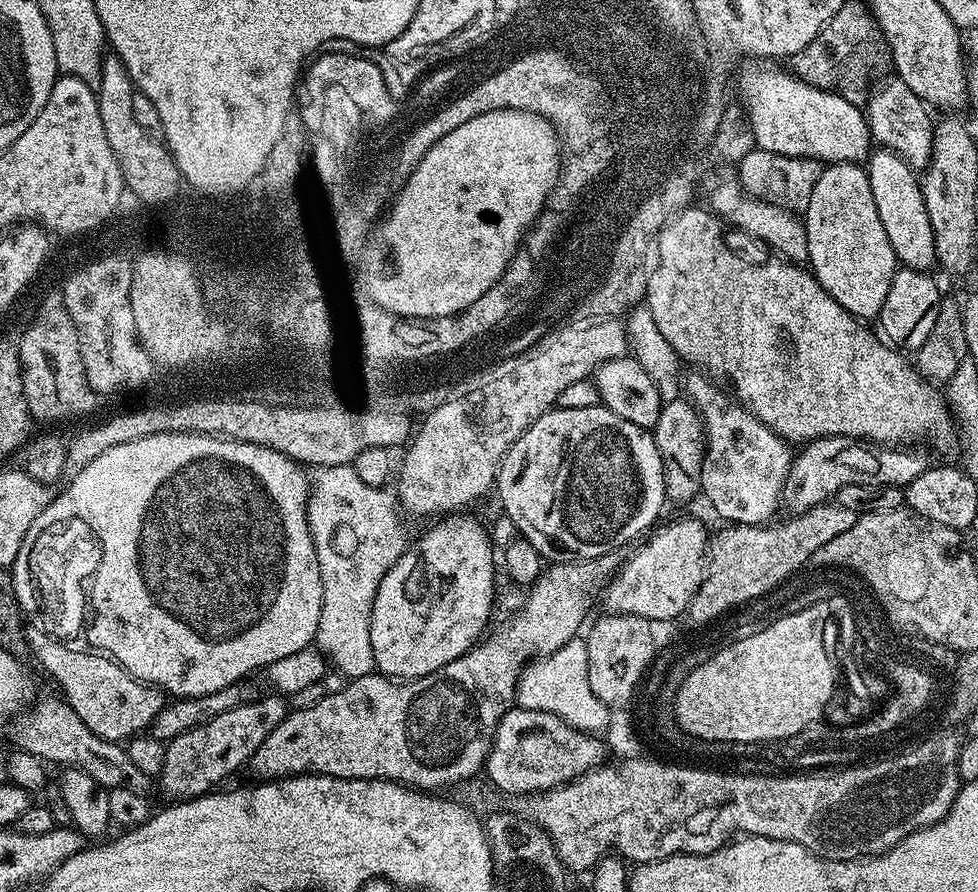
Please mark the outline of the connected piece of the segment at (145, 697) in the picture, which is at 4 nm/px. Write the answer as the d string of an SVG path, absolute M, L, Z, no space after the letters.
M32 626L28 628L28 647L31 655L36 655L36 660L60 683L63 699L98 734L98 738L103 740L114 740L117 742L127 741L133 736L139 736L151 725L159 712L164 709L166 703L166 693L163 687L153 686L141 681L135 680L121 664L116 663L111 656L101 654L96 650L79 650L75 652L75 647L69 646L65 641L56 639L55 636L49 636L43 628Z

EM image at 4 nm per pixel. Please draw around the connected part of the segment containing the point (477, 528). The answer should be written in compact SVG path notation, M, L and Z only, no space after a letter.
M448 514L443 517L441 524L436 524L420 541L413 543L400 557L400 561L390 569L378 590L376 591L375 606L372 608L371 618L371 645L374 646L375 671L393 680L401 682L406 680L417 680L426 674L434 674L442 666L454 662L462 654L466 654L485 635L484 627L492 616L492 599L496 596L496 564L492 561L492 540L488 532L472 516L460 516L464 514Z

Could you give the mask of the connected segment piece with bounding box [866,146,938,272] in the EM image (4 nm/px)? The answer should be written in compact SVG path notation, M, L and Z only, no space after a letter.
M877 147L866 161L870 182L870 194L874 194L874 206L878 206L878 218L886 229L886 238L894 246L897 261L905 268L928 272L937 267L934 230L930 230L930 214L926 214L924 189L919 175L897 152Z

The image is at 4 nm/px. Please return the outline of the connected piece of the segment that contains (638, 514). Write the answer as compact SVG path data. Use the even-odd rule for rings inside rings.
M600 404L590 406L586 410L566 410L554 406L546 414L542 414L527 430L519 436L510 446L510 450L502 458L500 469L496 471L494 485L495 495L500 495L500 504L504 507L506 515L512 519L512 524L517 528L523 539L529 540L539 550L544 558L551 558L556 562L565 560L593 560L607 552L623 549L623 544L631 542L635 536L640 536L660 516L660 511L666 505L664 490L664 463L656 445L656 437L647 428L634 426L634 422L626 422L626 418L618 418L609 408Z

